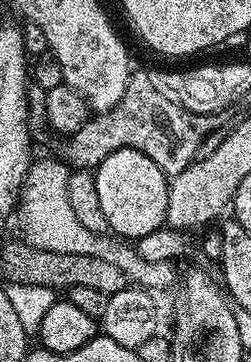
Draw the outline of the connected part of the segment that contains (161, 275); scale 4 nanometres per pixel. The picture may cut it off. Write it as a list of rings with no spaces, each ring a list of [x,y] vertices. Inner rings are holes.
[[[46,157],[43,161],[35,160],[31,164],[16,205],[16,221],[18,217],[21,240],[44,251],[60,251],[64,255],[92,255],[96,259],[105,259],[120,271],[124,271],[129,282],[147,291],[170,288],[173,290],[176,285],[176,273],[174,277],[175,266],[171,262],[150,263],[148,259],[140,259],[137,248],[129,240],[106,231],[93,233],[78,218],[78,213],[70,202],[69,173],[72,173],[71,166],[65,160],[57,161],[54,157]]]

